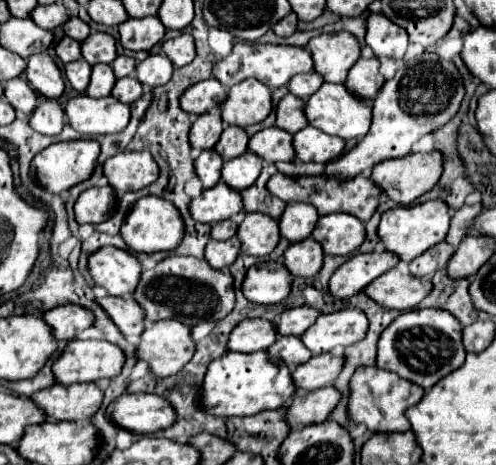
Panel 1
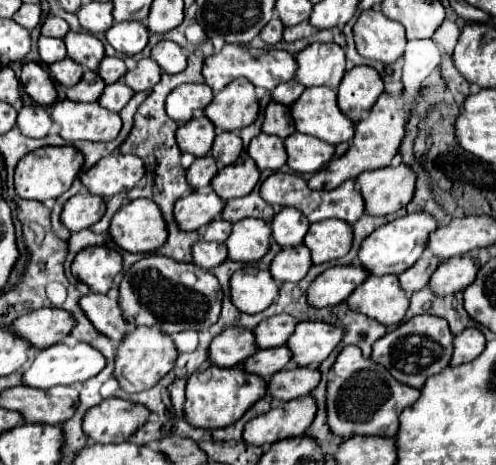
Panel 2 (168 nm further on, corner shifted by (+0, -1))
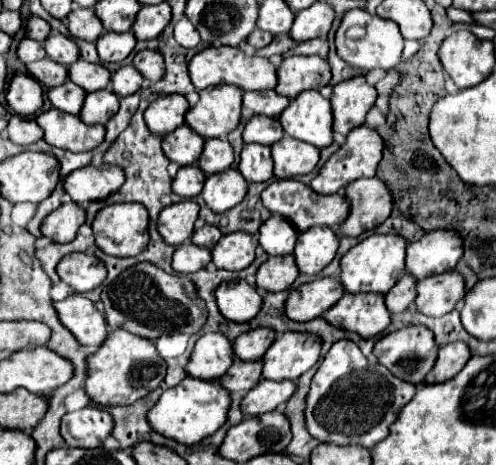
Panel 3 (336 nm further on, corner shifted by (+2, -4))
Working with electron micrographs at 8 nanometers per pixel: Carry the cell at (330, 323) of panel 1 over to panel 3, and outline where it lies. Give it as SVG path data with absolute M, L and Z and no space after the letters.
M284 333L262 357L262 377L272 381L296 381L320 355L322 341L312 333Z

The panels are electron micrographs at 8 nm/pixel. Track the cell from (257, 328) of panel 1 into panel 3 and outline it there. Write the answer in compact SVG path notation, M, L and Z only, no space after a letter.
M206 333L196 341L184 371L188 377L212 381L222 377L232 363L232 341L228 341L222 333Z

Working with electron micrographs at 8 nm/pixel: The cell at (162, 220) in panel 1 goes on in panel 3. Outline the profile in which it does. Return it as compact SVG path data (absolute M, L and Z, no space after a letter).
M136 203L104 205L92 221L96 247L112 257L136 257L148 245L148 211Z

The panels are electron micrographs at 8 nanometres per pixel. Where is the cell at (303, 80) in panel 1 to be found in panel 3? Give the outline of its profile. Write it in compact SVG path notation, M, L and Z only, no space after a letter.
M246 91L242 95L242 105L252 109L256 115L266 115L266 117L278 117L286 107L290 99L278 95L276 91L264 91L264 93L252 93Z

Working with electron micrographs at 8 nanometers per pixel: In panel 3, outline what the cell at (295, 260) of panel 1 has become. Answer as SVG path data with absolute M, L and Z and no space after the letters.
M292 255L268 257L268 261L264 261L256 271L256 287L270 293L286 291L296 277L298 277L298 267Z

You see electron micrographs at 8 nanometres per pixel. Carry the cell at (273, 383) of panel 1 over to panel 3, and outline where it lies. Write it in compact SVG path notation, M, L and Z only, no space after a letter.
M186 377L180 385L176 385L176 389L168 389L160 395L160 401L152 407L152 413L148 413L148 423L164 437L172 437L184 445L194 445L224 425L228 407L228 391L224 391L218 383L212 385L202 379Z

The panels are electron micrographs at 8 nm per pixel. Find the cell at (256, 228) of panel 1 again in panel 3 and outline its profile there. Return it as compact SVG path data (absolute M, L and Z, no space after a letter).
M228 233L222 235L212 249L212 263L218 269L242 271L254 261L254 251L258 243L250 233Z

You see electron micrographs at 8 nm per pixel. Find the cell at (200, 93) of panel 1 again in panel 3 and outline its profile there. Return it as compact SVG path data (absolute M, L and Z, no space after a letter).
M164 95L148 105L144 111L144 121L150 133L164 137L176 127L184 125L184 113L188 111L188 101L184 95Z

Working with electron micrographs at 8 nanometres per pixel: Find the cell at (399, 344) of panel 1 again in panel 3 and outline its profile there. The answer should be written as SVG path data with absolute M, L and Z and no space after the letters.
M408 327L408 329L400 329L400 331L394 331L394 333L378 339L374 345L374 355L394 377L420 385L420 381L424 381L424 377L436 363L438 345L434 343L432 331L428 331L426 327Z

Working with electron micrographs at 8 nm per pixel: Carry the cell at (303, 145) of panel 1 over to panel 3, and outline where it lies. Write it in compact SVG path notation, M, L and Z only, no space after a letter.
M286 135L272 145L274 177L286 179L296 175L306 175L316 167L318 155L320 155L320 149L316 149L314 145L296 141L294 137Z

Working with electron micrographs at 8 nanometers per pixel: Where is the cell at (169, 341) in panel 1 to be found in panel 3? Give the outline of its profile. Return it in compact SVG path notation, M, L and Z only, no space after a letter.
M116 329L108 333L104 345L100 345L96 353L88 355L88 377L84 381L84 393L94 405L132 405L156 389L156 385L160 385L164 379L164 373L166 363L162 357L158 357L154 345L148 339L136 337L124 329Z

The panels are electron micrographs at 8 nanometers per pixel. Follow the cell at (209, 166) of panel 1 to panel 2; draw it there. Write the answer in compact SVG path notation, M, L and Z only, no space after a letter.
M206 154L192 162L192 166L186 170L186 178L194 190L200 190L200 188L210 186L216 172L218 172L218 166L216 166L214 158L210 158L210 154Z

